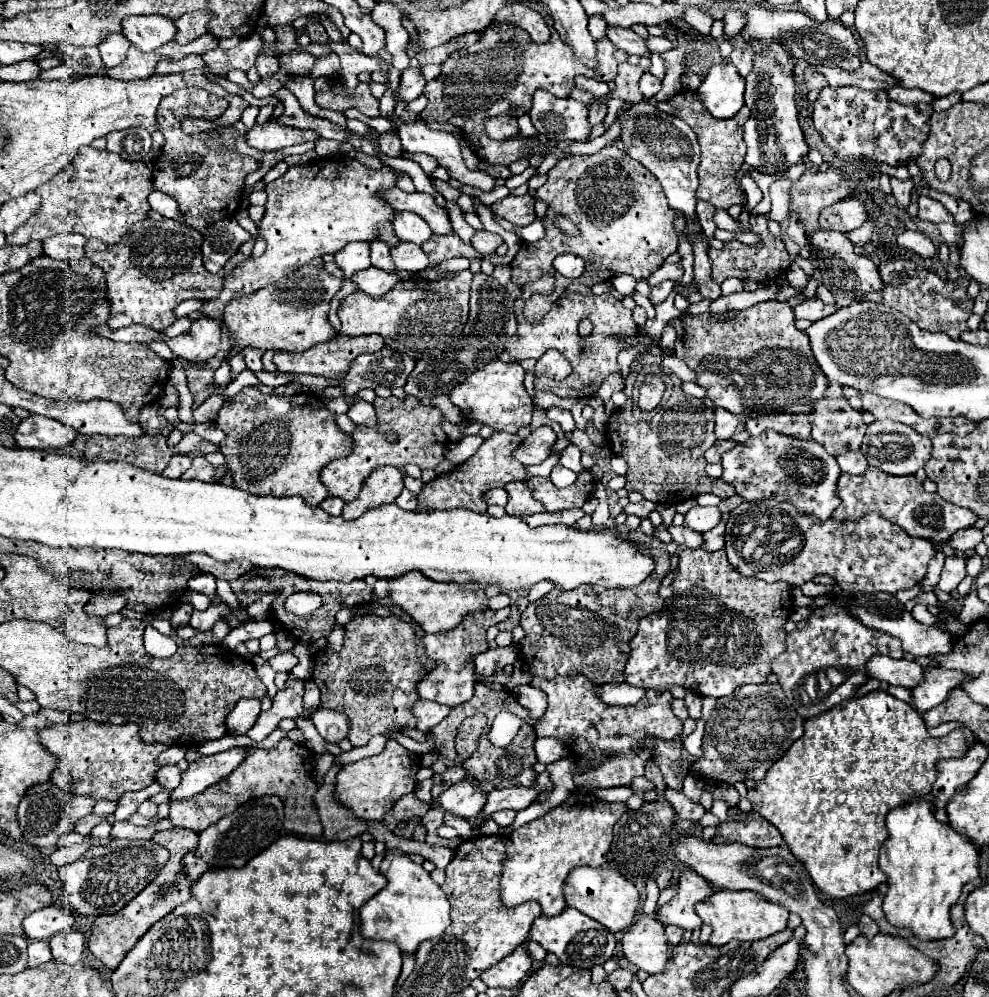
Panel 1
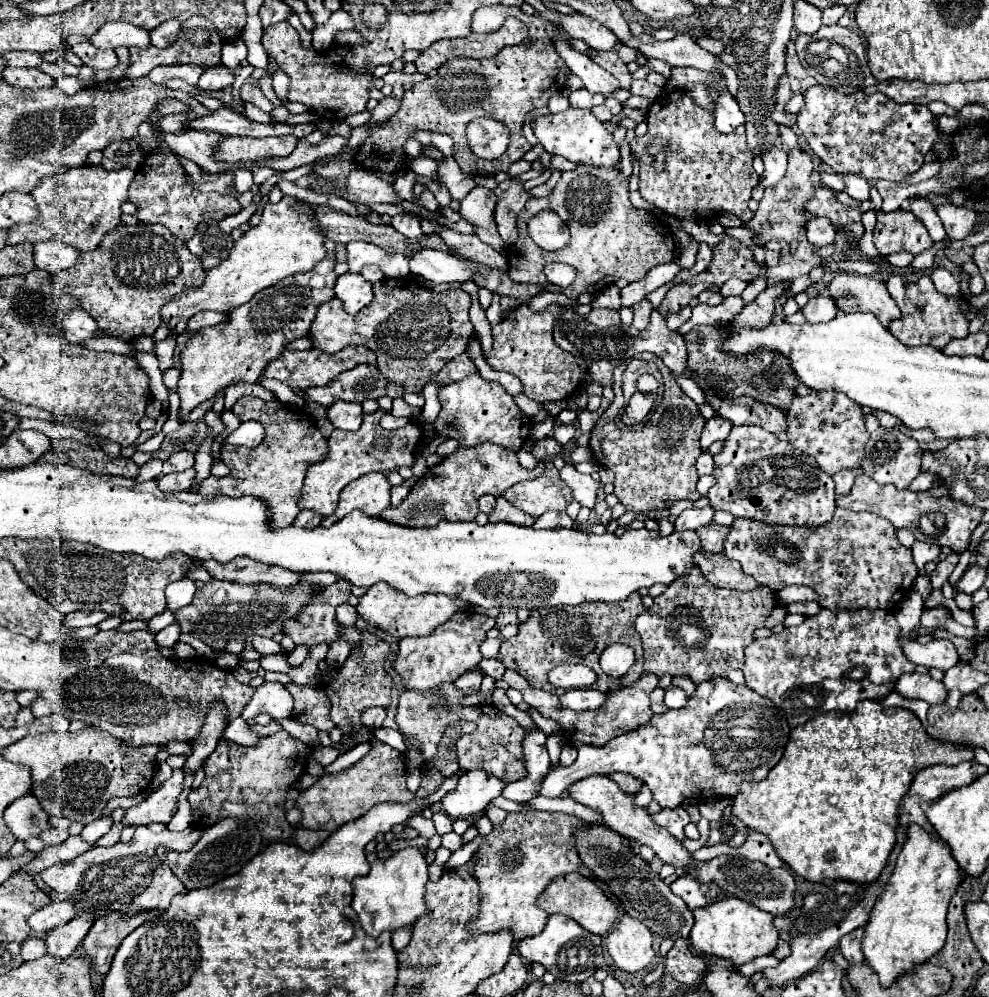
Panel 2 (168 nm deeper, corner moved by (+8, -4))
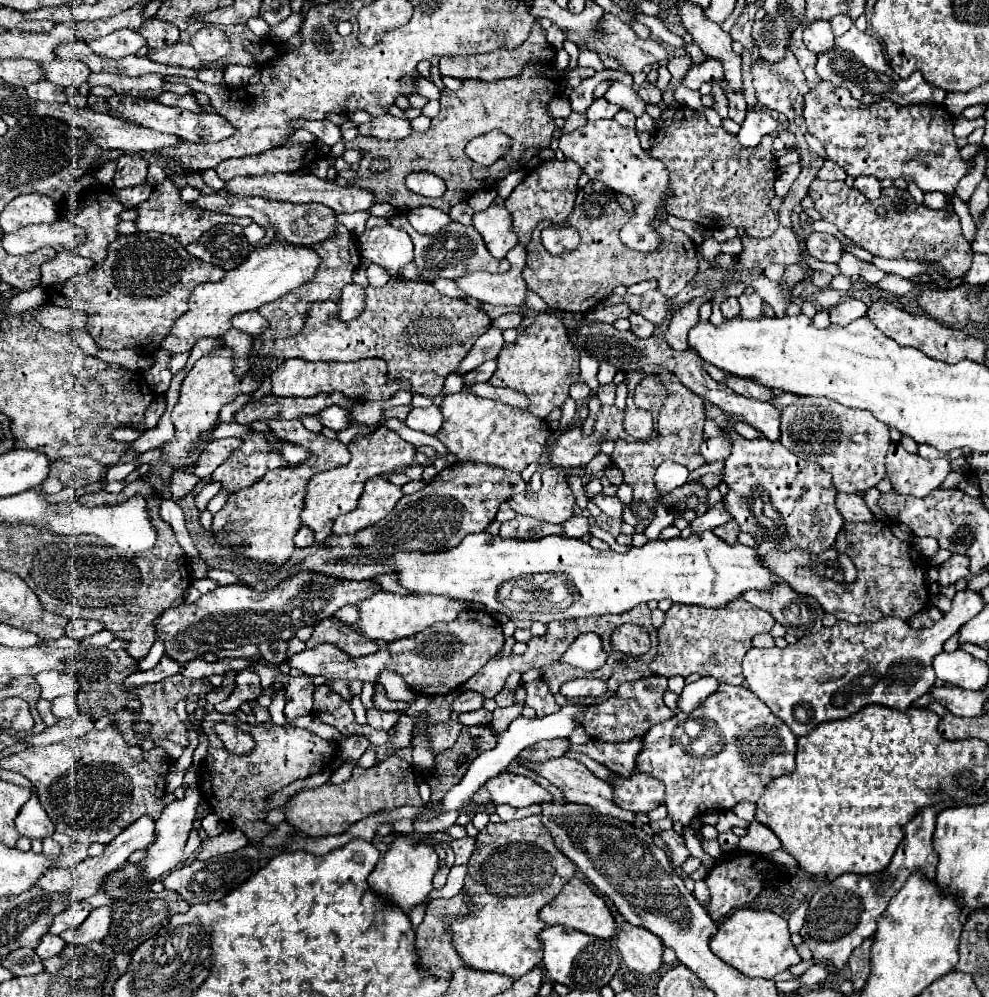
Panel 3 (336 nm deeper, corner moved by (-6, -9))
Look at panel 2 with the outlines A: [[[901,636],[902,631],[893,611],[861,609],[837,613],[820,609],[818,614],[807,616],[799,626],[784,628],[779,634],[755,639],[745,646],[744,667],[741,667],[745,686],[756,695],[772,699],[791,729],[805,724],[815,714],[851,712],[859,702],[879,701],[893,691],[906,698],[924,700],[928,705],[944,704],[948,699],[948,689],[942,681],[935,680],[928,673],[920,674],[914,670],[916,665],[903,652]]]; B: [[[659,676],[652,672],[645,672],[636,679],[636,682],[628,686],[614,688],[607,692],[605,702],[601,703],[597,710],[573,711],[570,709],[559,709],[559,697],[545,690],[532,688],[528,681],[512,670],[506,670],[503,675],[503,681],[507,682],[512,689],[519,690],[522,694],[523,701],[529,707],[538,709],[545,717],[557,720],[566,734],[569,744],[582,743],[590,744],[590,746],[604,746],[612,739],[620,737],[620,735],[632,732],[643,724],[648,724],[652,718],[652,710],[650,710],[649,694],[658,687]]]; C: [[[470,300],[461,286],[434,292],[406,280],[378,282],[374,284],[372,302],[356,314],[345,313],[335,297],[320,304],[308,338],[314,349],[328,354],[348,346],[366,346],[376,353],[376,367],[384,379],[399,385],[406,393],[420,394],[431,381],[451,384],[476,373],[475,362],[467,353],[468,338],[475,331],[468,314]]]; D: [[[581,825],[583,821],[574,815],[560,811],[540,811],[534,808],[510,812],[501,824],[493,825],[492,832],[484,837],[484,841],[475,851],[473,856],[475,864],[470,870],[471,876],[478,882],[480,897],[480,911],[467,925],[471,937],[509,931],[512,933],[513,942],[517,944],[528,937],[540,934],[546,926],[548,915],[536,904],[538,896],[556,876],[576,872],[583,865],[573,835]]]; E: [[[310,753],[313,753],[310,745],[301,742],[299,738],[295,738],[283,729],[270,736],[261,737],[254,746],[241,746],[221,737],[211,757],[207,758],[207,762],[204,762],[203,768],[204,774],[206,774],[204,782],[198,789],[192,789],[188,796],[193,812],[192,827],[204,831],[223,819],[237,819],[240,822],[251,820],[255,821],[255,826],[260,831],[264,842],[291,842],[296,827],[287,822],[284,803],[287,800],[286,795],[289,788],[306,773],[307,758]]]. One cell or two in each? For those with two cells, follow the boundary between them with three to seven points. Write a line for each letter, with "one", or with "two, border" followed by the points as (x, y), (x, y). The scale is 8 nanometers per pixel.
A: two, border (915, 671), (904, 673), (895, 682), (895, 690)
B: one
C: two, border (466, 351), (454, 357), (431, 380)
D: one
E: one

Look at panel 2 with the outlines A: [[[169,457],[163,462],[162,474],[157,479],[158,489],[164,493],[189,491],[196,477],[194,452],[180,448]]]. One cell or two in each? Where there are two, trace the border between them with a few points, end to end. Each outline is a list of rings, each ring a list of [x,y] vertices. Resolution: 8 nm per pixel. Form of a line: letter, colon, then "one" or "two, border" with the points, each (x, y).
A: two, border (192, 469), (188, 468), (178, 472), (165, 473), (160, 477)

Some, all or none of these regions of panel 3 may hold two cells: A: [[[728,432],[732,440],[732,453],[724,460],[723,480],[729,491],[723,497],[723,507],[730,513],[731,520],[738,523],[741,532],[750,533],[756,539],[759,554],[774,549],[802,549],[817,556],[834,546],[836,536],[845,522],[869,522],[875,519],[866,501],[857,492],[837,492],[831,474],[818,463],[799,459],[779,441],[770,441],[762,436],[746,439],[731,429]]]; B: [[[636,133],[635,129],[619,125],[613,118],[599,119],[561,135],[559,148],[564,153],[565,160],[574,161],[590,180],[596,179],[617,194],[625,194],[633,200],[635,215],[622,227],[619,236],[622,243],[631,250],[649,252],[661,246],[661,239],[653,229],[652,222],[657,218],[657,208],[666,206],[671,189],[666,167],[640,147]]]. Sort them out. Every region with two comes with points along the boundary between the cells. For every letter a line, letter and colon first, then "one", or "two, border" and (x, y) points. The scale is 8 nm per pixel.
A: two, border (837, 492), (835, 504), (845, 521)
B: one

